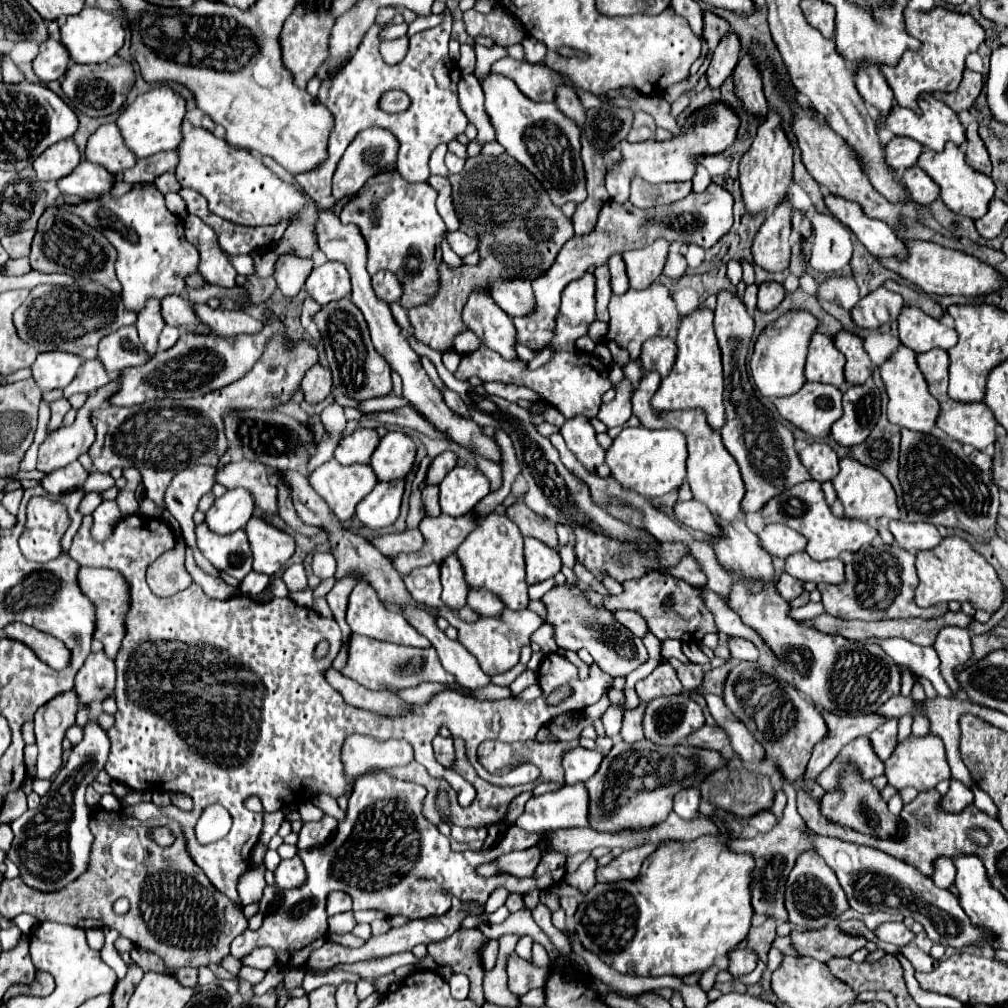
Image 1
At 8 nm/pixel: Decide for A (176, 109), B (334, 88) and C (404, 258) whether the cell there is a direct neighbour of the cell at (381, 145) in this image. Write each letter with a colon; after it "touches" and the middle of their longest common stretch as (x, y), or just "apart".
A: apart
B: touches (352, 140)
C: touches (371, 176)

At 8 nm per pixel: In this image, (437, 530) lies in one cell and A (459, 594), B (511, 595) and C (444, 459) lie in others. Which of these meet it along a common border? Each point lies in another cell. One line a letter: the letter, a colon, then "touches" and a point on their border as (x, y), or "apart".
A: touches (446, 556)
B: touches (466, 536)
C: apart

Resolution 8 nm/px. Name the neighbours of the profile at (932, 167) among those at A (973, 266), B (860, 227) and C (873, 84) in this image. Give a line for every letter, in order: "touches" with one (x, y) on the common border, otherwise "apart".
A: apart
B: apart
C: apart

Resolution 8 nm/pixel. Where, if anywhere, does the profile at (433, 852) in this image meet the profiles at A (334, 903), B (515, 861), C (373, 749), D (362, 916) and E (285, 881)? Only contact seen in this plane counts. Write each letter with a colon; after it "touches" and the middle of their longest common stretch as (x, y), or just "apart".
A: touches (340, 890)
B: touches (508, 873)
C: touches (370, 771)
D: touches (372, 909)
E: touches (306, 875)

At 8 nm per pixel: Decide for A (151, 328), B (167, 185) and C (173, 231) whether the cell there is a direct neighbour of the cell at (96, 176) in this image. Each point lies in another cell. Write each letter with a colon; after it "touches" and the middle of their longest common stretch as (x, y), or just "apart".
A: apart
B: apart
C: touches (99, 196)

